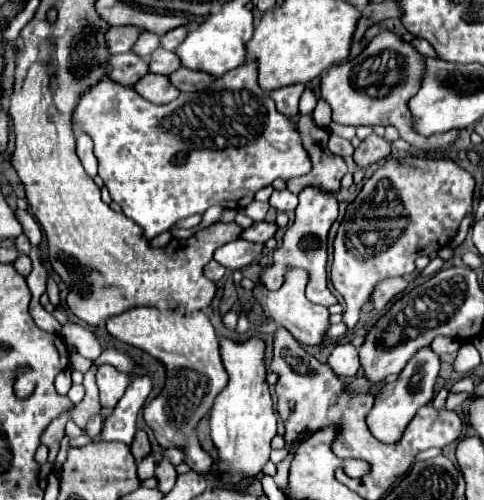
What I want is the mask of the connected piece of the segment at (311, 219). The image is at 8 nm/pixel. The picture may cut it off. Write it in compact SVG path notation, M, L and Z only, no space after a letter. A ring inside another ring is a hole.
M304 188L300 194L300 204L296 208L296 218L294 224L286 228L284 238L282 238L282 246L278 246L274 250L272 256L272 264L266 266L260 274L262 284L268 290L278 290L282 286L282 270L286 266L296 266L296 268L304 268L310 272L310 282L308 282L308 298L314 304L322 304L322 306L332 306L336 304L336 296L328 290L328 272L326 272L326 260L328 260L328 230L330 226L336 222L338 218L338 198L334 198L332 194L320 192L316 188Z

